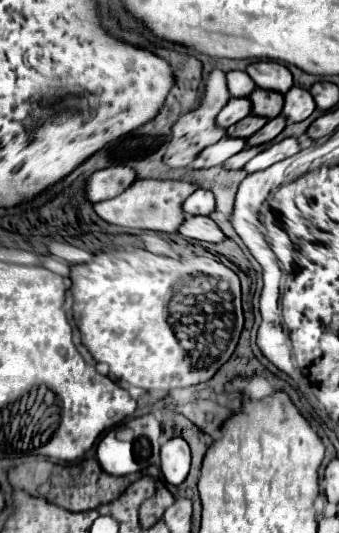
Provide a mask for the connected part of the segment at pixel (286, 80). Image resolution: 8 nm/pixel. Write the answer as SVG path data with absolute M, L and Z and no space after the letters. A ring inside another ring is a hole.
M258 61L246 67L246 73L260 89L270 89L278 93L286 93L292 87L292 73L276 61Z

